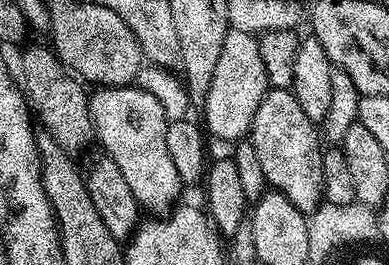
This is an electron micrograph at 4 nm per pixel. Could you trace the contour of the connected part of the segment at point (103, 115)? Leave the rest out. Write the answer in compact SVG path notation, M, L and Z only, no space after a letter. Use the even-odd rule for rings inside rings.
M103 85L96 91L99 92L90 96L90 111L97 143L99 141L107 150L104 152L115 162L117 169L121 169L121 177L125 177L129 189L133 189L133 197L140 208L144 212L151 211L147 213L163 213L174 208L180 202L179 194L185 191L185 184L173 160L169 158L169 148L165 145L169 120L165 109L161 109L161 101L138 85Z

